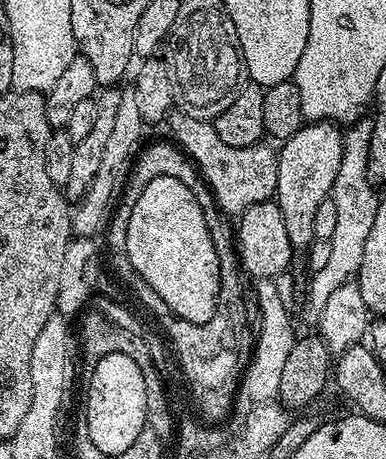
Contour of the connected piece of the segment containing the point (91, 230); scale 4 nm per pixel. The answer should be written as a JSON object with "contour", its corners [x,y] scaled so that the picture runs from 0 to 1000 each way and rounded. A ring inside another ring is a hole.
{"contour":[[[324,192],[311,205],[306,229],[306,253],[298,266],[293,290],[285,290],[282,309],[272,322],[272,336],[264,342],[264,357],[254,366],[251,383],[236,397],[236,407],[187,460],[187,505],[207,521],[233,521],[251,514],[249,508],[262,505],[272,497],[290,473],[290,462],[298,458],[301,431],[306,420],[319,418],[324,401],[332,399],[332,386],[342,375],[345,353],[360,338],[373,305],[368,307],[368,285],[378,281],[373,257],[365,253],[365,237],[358,233],[355,207],[345,192]]]}

